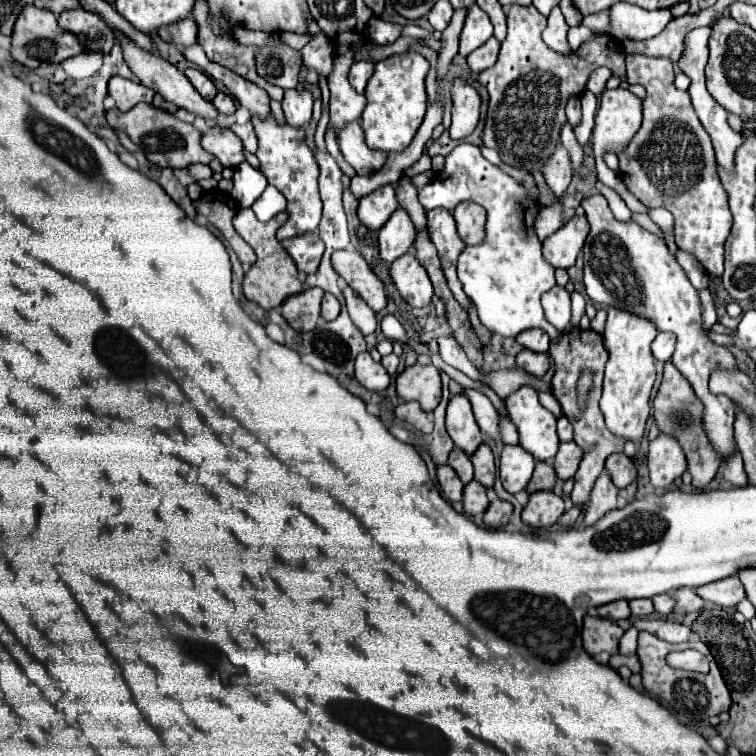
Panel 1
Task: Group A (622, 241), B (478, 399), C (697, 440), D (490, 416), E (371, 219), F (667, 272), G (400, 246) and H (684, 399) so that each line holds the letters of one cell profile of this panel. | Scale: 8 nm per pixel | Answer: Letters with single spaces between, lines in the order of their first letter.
A F
B D
C H
E
G

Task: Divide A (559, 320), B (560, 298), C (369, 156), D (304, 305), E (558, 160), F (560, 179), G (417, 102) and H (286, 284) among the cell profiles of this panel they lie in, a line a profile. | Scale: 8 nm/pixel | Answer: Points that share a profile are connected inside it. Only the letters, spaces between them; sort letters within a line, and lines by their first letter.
A B
C
D
E F
G
H

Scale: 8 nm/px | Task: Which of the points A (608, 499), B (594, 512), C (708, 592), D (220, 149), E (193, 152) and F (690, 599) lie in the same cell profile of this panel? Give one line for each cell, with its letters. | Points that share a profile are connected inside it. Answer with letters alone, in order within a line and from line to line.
A B
C
D
E
F

